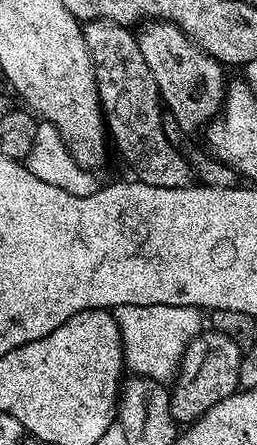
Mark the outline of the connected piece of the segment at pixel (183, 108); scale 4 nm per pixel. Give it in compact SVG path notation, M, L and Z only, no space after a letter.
M148 21L140 29L136 35L138 49L142 49L146 65L150 65L150 73L158 85L167 114L171 118L173 115L177 125L184 131L196 131L200 126L201 130L222 110L226 90L225 68L174 23Z

